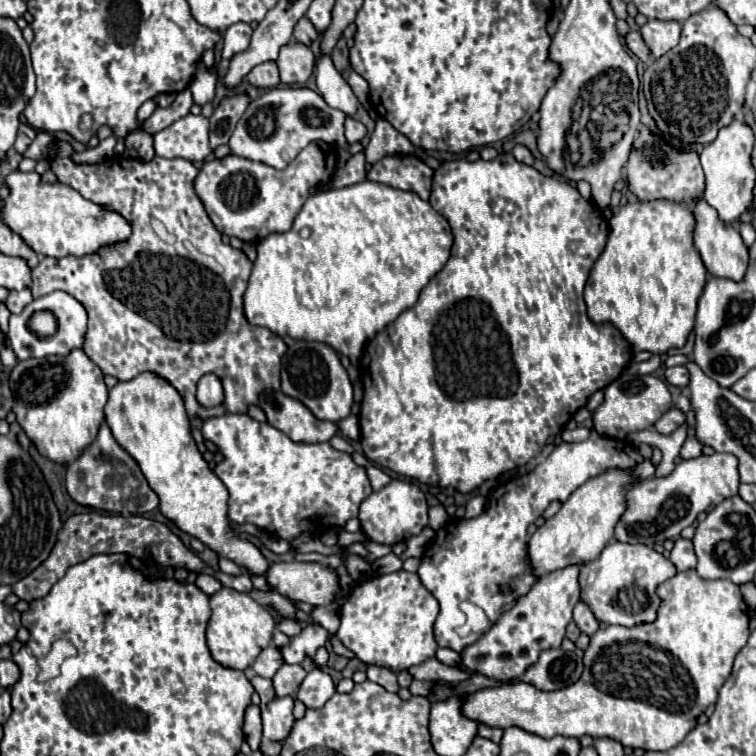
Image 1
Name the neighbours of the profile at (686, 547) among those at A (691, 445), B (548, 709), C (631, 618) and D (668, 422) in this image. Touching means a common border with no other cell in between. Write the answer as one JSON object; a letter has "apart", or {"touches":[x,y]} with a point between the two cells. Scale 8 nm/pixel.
{"A":"apart","B":{"touches":[686,569]},"C":{"touches":[673,563]},"D":"apart"}

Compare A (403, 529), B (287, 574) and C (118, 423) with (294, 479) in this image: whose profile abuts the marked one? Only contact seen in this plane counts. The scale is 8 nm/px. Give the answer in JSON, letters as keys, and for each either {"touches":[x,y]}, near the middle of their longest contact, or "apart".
{"A":{"touches":[362,502]},"B":"apart","C":{"touches":[228,495]}}

